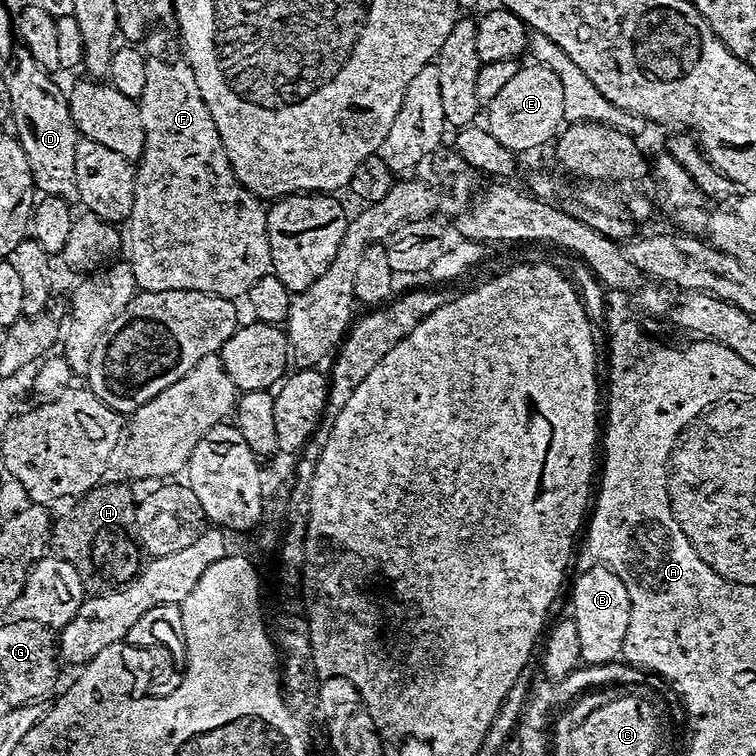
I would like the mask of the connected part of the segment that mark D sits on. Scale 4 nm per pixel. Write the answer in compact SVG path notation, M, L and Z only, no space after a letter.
M26 50L21 51L21 56L15 57L16 69L7 73L6 79L9 88L8 102L11 109L11 123L16 123L14 135L19 140L22 150L26 150L26 162L30 162L32 181L36 184L37 193L44 196L57 196L69 202L79 201L78 178L74 178L74 150L81 140L81 135L76 130L76 123L70 114L70 106L65 89L56 85L57 77L47 72Z

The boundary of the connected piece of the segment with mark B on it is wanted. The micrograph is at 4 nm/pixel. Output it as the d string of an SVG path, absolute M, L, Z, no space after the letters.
M593 563L589 572L584 572L572 584L572 608L570 618L578 626L578 642L580 643L580 658L585 665L610 664L623 653L626 626L630 626L630 594L626 594L626 586L622 578L605 564Z

